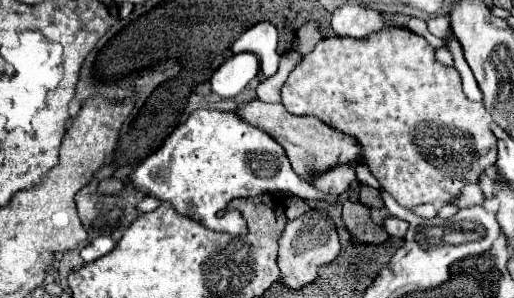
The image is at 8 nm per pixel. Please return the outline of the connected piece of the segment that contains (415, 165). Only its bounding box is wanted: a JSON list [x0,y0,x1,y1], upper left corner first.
[282,29,496,209]

